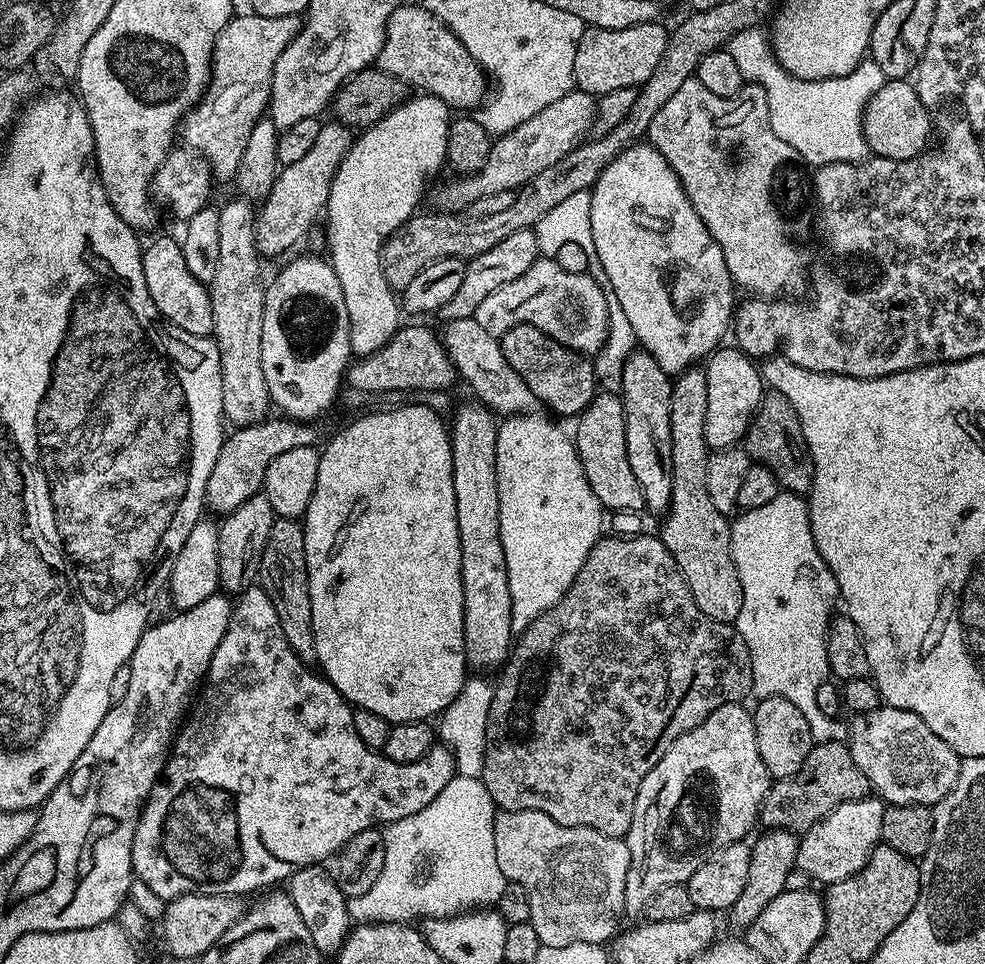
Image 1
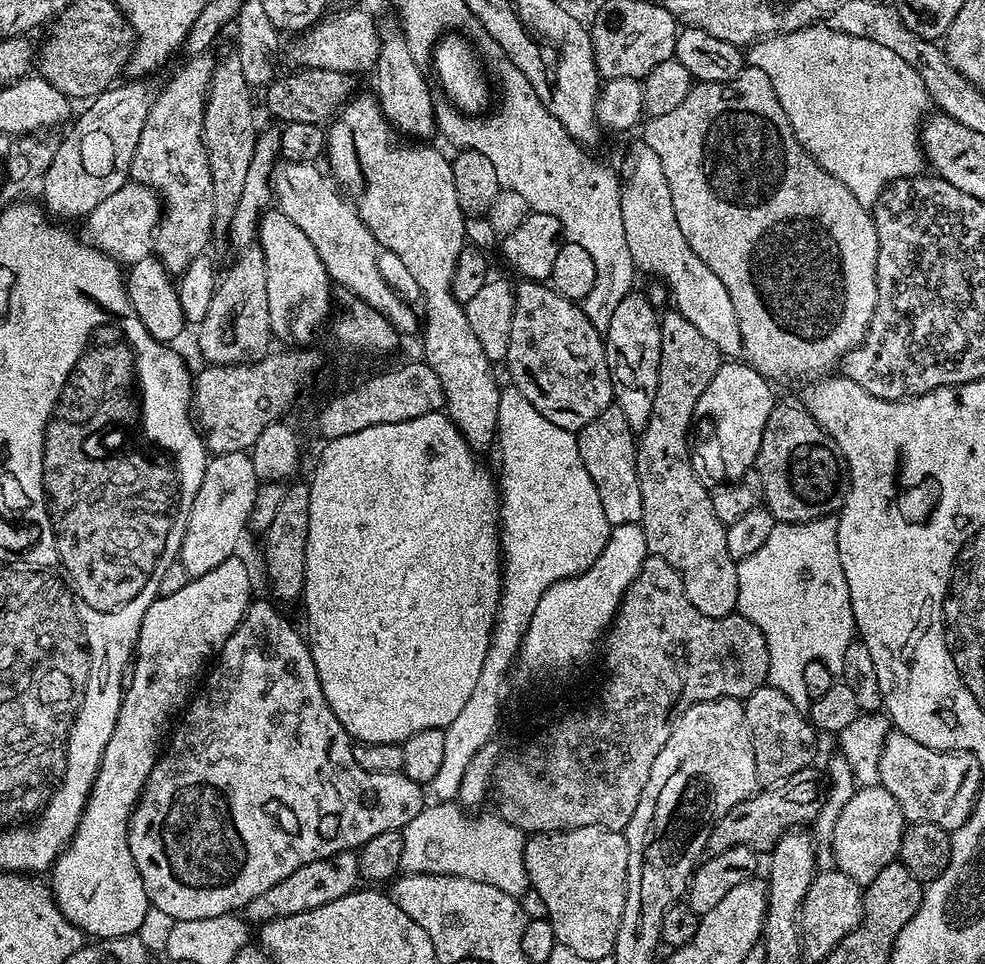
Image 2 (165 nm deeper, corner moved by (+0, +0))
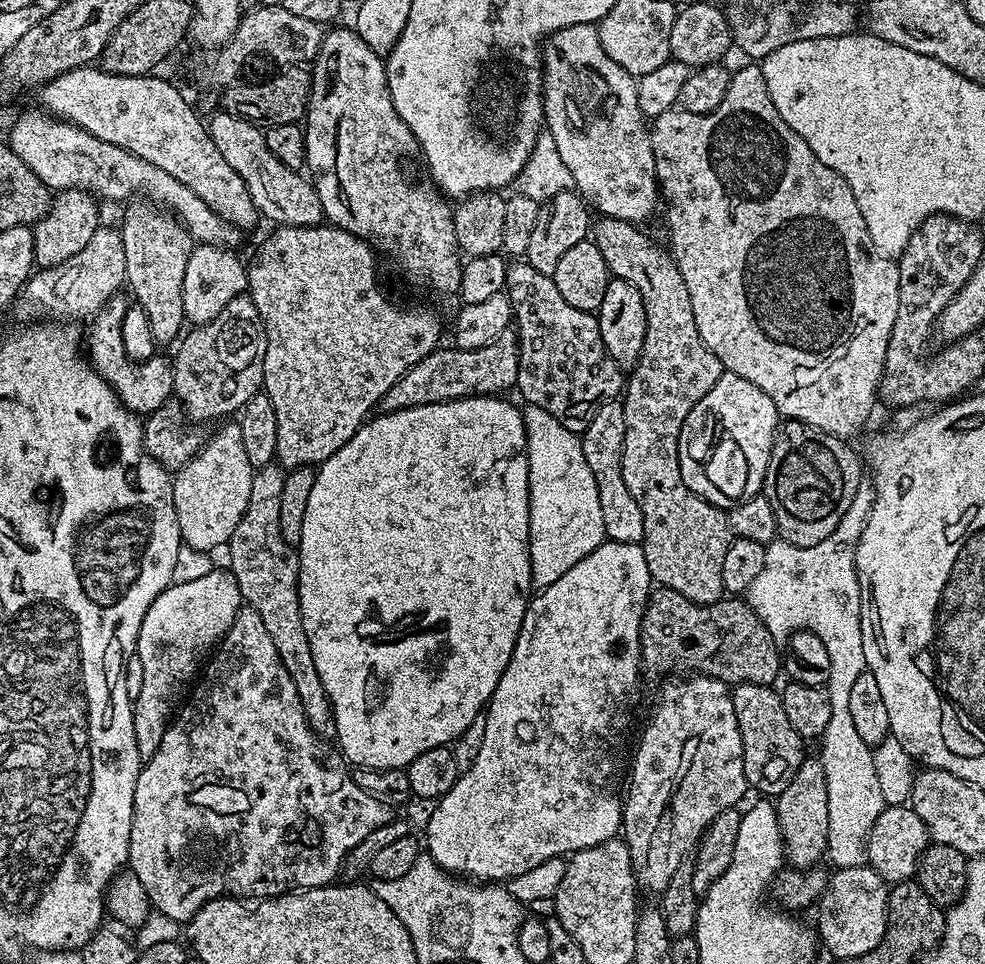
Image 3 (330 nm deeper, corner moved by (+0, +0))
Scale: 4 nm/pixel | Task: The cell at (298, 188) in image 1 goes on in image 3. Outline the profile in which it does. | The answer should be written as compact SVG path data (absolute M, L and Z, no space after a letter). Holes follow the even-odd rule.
M247 294L235 296L230 298L230 302L226 302L226 306L222 306L218 318L191 330L193 332L183 333L182 339L175 345L176 357L173 355L170 360L174 374L172 391L183 407L185 417L189 421L214 420L218 416L231 417L228 416L231 412L232 415L239 413L240 407L250 402L250 398L254 398L254 394L264 386L264 359L268 339L264 333L264 323L258 314L258 306L254 306L252 297Z

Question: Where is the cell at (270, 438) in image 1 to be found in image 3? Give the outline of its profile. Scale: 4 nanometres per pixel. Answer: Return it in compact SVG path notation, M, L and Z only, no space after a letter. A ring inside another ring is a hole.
M509 326L490 346L466 350L455 346L438 346L422 362L410 366L386 394L382 394L378 408L381 413L397 412L414 406L430 406L438 402L461 400L467 396L500 396L515 385L518 378L520 343L515 327Z

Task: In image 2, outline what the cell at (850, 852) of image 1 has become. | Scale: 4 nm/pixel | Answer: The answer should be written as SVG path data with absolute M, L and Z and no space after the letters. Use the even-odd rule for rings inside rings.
M857 787L846 806L838 814L832 836L835 867L844 872L854 882L866 886L882 874L887 864L899 857L902 834L906 821L898 802L894 802L890 790L882 787Z

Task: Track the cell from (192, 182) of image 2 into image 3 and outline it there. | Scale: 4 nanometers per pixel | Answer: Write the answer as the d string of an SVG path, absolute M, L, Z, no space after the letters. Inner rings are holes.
M133 199L125 207L129 208L124 212L124 225L118 228L122 250L126 254L126 284L129 289L132 287L136 295L135 303L146 310L150 334L154 334L157 345L171 345L181 335L186 324L182 281L186 279L186 262L190 262L194 241L192 233L175 215L167 216L163 207L155 203L143 204L141 200Z

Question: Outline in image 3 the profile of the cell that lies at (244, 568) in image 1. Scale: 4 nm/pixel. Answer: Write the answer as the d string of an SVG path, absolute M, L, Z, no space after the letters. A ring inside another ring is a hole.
M327 222L310 226L286 224L272 231L276 232L270 233L257 246L252 261L250 259L247 261L248 287L246 292L252 297L254 306L258 306L258 314L262 318L264 333L268 339L262 390L268 395L270 402L274 402L274 415L278 417L278 446L276 447L275 463L285 470L291 470L320 465L326 458L330 458L330 454L342 450L342 446L346 446L346 442L350 442L350 438L354 438L356 431L373 415L382 394L386 394L386 390L390 390L390 386L394 386L394 382L398 382L398 378L402 378L406 374L406 370L410 370L410 366L422 362L422 358L426 358L426 354L433 352L441 343L440 320L428 308L403 308L402 305L395 304L380 289L380 280L376 277L377 253L368 241Z

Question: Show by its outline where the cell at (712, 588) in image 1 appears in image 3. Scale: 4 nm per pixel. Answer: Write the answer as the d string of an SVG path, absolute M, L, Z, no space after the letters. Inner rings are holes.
M600 216L591 225L590 231L591 239L596 241L598 250L602 250L602 259L605 260L609 273L615 279L625 280L630 282L630 286L635 286L638 294L642 294L642 306L646 306L646 338L642 342L642 354L630 370L629 376L632 377L629 380L627 377L622 392L626 414L622 482L626 482L630 495L642 510L642 547L653 581L659 587L674 590L696 604L712 604L725 595L722 562L726 559L730 539L728 518L721 509L694 494L686 482L682 482L682 470L678 466L678 438L682 434L682 422L686 422L686 414L690 414L690 410L694 410L694 406L698 406L698 402L710 394L710 386L714 386L714 382L718 382L725 371L722 362L718 362L718 358L714 358L714 354L710 354L702 342L698 326L694 326L690 290L686 290L686 281L682 278L682 270L678 270L676 259L667 247L659 248L654 241L643 236L640 230L637 225L622 218Z

